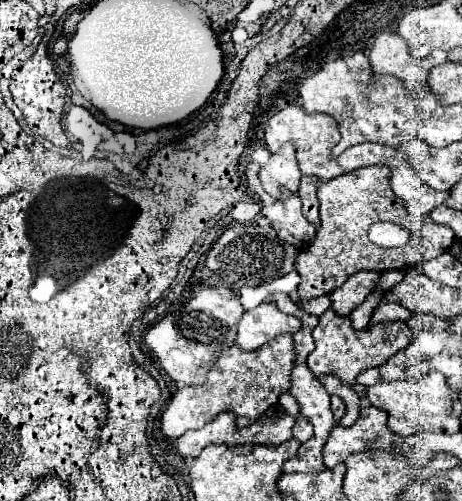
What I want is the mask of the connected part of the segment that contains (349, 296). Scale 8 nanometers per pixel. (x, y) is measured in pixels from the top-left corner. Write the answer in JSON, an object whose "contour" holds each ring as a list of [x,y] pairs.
{"contour":[[[361,271],[351,275],[343,287],[337,287],[329,297],[331,297],[331,309],[339,317],[349,317],[349,313],[365,301],[365,297],[373,291],[373,283],[377,281],[375,271]]]}

